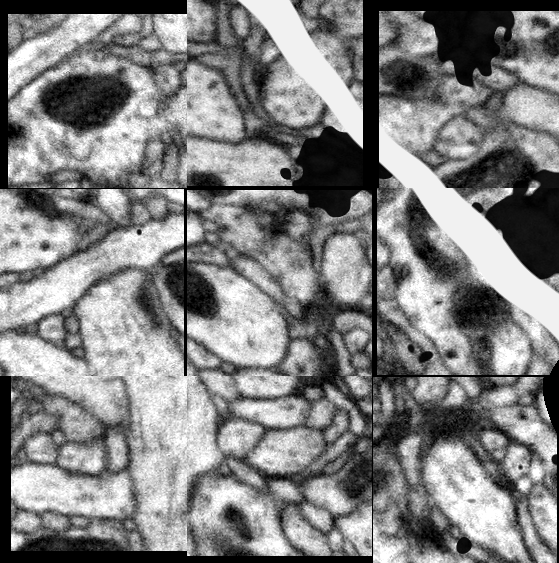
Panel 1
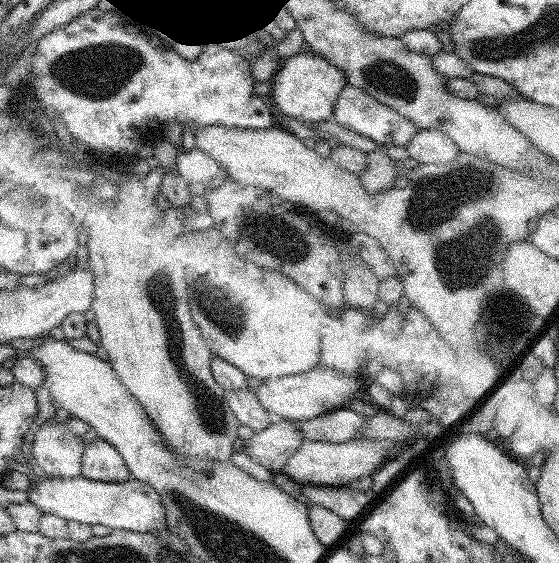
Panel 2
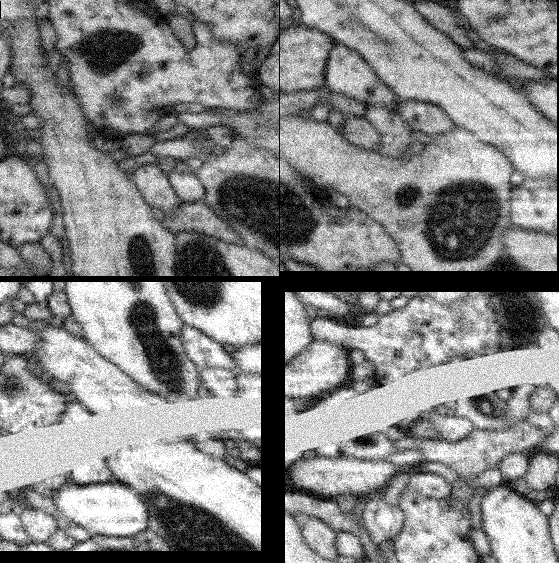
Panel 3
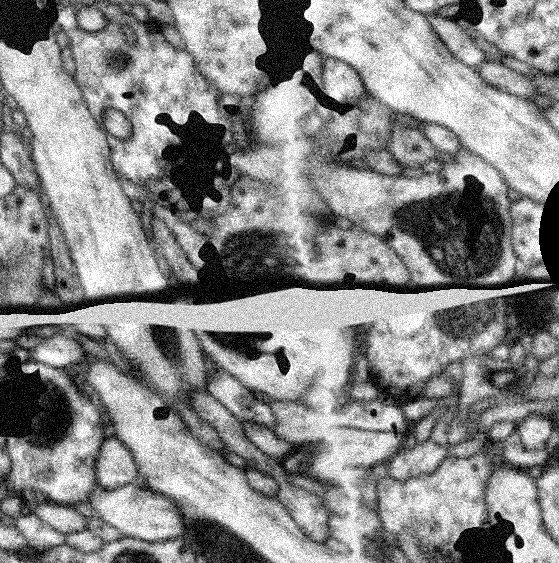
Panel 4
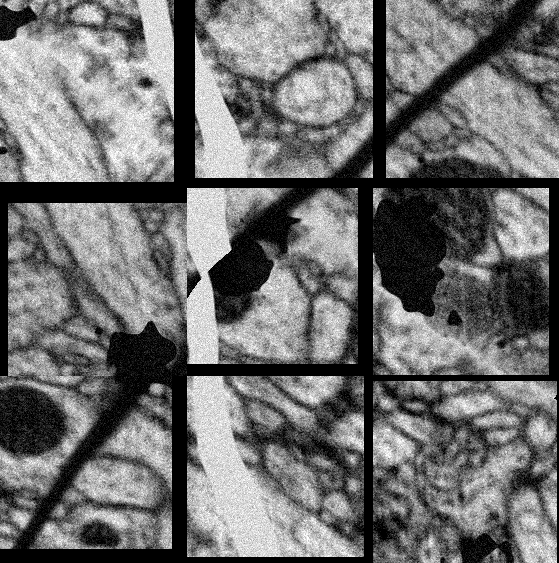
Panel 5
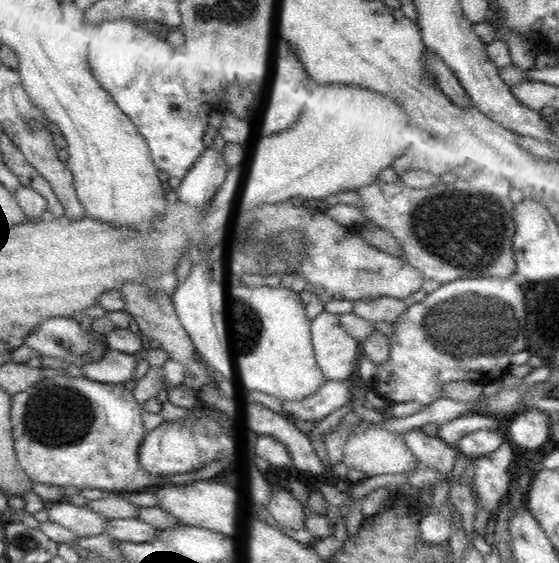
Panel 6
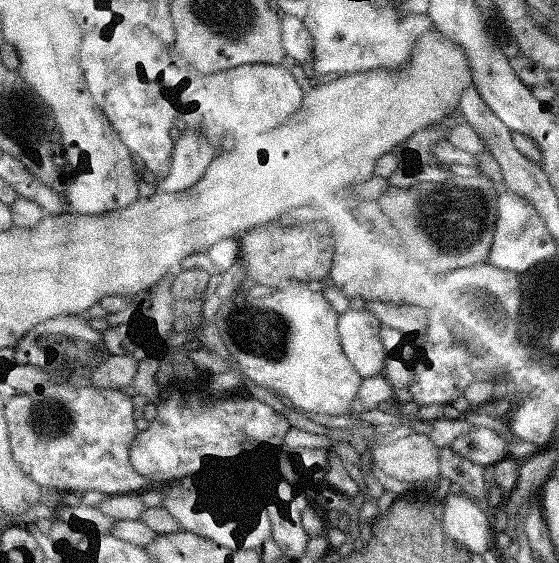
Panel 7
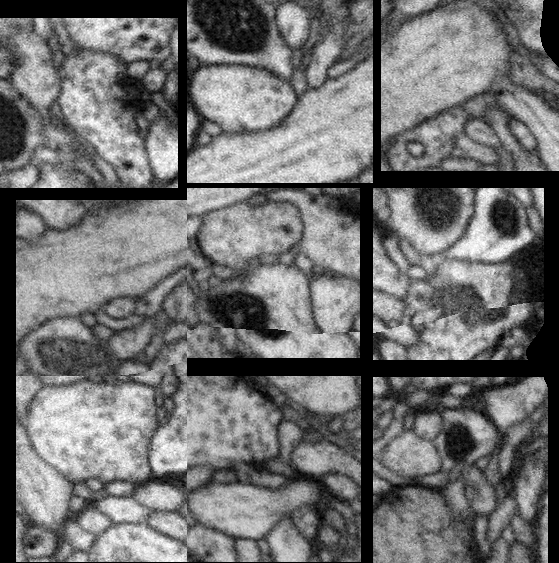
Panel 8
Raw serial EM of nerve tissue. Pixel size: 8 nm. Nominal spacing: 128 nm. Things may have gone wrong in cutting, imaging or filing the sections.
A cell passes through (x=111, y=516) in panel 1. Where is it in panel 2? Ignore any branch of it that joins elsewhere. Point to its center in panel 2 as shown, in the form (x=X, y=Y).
(x=131, y=506)

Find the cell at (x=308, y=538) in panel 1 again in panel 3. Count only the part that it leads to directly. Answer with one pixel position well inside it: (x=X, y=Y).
(x=319, y=537)

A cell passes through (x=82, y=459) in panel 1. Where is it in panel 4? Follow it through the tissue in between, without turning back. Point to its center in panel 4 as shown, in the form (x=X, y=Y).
(x=114, y=466)

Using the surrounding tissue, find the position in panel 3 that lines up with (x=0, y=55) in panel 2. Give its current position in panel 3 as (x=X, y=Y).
(x=1, y=39)

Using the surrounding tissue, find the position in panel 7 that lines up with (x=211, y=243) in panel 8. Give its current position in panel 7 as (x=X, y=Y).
(x=243, y=265)

